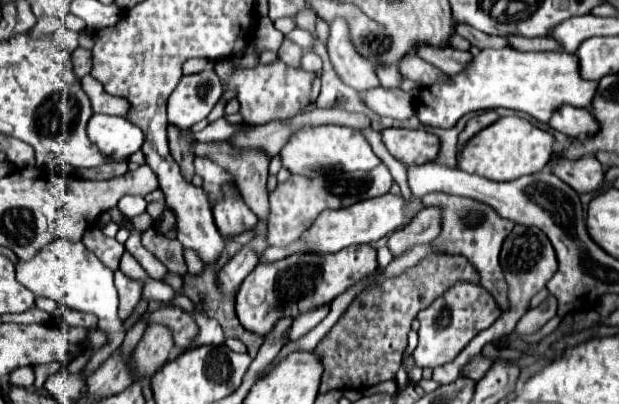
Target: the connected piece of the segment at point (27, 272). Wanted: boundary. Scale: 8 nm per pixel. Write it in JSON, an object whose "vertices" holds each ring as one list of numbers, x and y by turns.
{"vertices":[[57,239,43,247,31,261,19,261,17,281,23,283,33,295,49,297,69,309,93,313,99,317,99,329,107,331,108,342,91,357,85,371,95,371,101,361,123,343,126,330,118,318,119,297,113,285,113,271,103,265,95,253,91,253,83,243,73,243,67,239]]}

